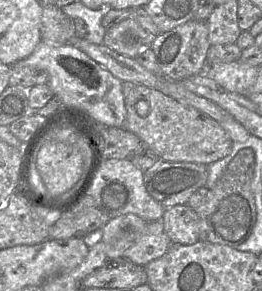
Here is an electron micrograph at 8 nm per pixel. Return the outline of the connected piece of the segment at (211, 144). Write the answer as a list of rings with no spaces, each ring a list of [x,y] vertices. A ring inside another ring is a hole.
[[[123,82],[123,95],[127,111],[123,128],[138,136],[145,148],[161,160],[209,165],[230,154],[233,141],[221,124],[208,115],[155,88],[133,82]]]

